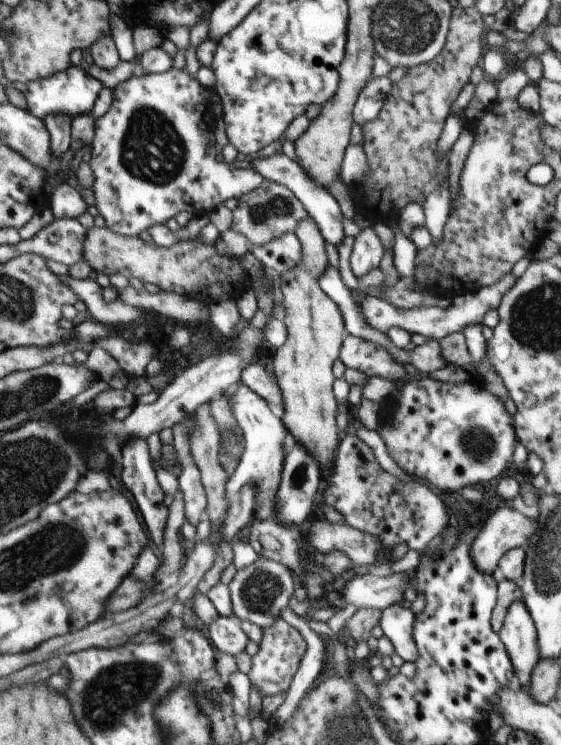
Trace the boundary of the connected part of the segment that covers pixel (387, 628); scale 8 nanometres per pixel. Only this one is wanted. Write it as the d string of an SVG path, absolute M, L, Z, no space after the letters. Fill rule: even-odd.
M400 603L392 604L380 612L377 626L381 627L383 636L391 642L394 652L405 663L414 663L418 652L413 642L412 630L416 614L410 609L403 609Z

